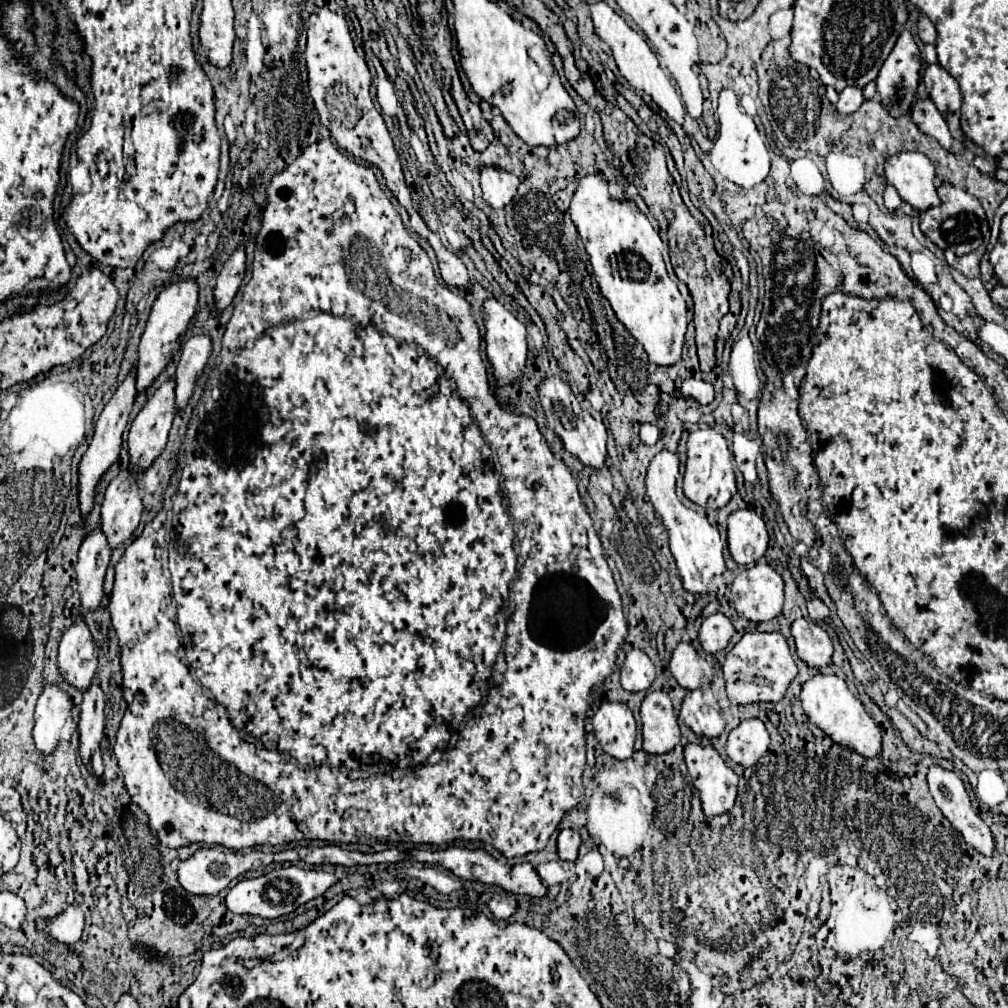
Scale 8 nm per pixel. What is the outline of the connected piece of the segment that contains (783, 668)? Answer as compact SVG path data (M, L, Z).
M751 631L745 633L741 641L727 653L723 673L729 701L737 705L749 705L757 701L781 701L789 683L797 677L797 665L791 657L785 637L779 631Z

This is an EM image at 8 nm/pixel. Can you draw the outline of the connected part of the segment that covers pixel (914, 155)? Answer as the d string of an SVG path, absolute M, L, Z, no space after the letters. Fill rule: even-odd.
M903 151L885 161L885 179L897 189L901 199L917 211L941 205L935 191L935 167L919 151Z

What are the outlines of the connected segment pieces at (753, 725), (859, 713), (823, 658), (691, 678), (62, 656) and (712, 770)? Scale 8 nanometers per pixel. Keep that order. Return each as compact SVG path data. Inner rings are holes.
M747 719L729 733L727 757L741 767L753 767L767 749L769 733L759 719Z
M815 675L803 685L801 691L803 709L813 725L817 725L823 733L827 733L837 745L863 755L865 759L873 759L881 755L881 729L865 711L863 703L849 691L847 683L837 675Z
M799 617L793 623L791 633L795 637L797 655L801 661L805 661L809 667L815 667L815 669L829 665L833 655L833 645L829 635L819 625L807 621L805 617Z
M689 643L677 645L669 669L677 683L687 691L707 689L713 683L713 667L705 659L701 659Z
M79 621L69 631L65 631L59 643L57 669L63 681L79 691L87 691L95 679L97 647L85 621Z
M689 743L685 747L685 763L693 785L699 791L705 817L729 813L737 797L737 775L725 765L711 745Z

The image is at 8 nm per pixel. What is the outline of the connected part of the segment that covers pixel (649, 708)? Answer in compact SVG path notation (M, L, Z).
M649 691L641 705L643 751L647 755L665 755L679 745L679 725L665 691Z

